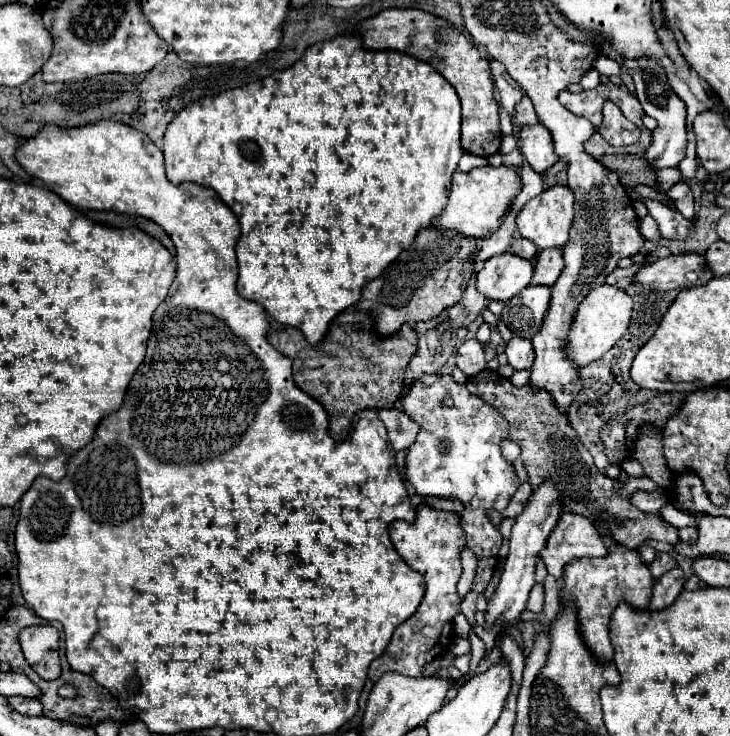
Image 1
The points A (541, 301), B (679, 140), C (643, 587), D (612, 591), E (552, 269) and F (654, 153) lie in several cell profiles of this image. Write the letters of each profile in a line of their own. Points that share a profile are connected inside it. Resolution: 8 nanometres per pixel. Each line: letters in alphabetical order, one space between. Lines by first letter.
A
B F
C D
E

